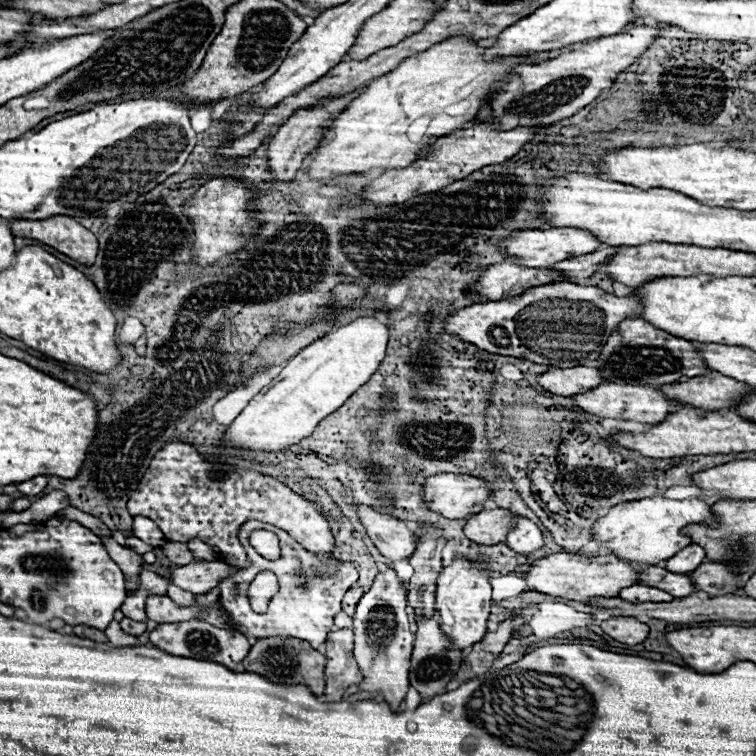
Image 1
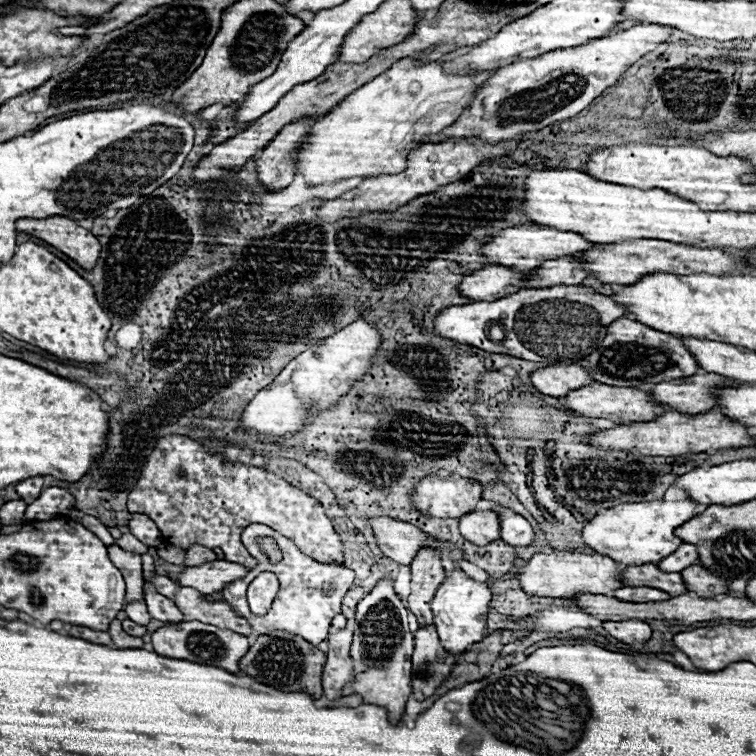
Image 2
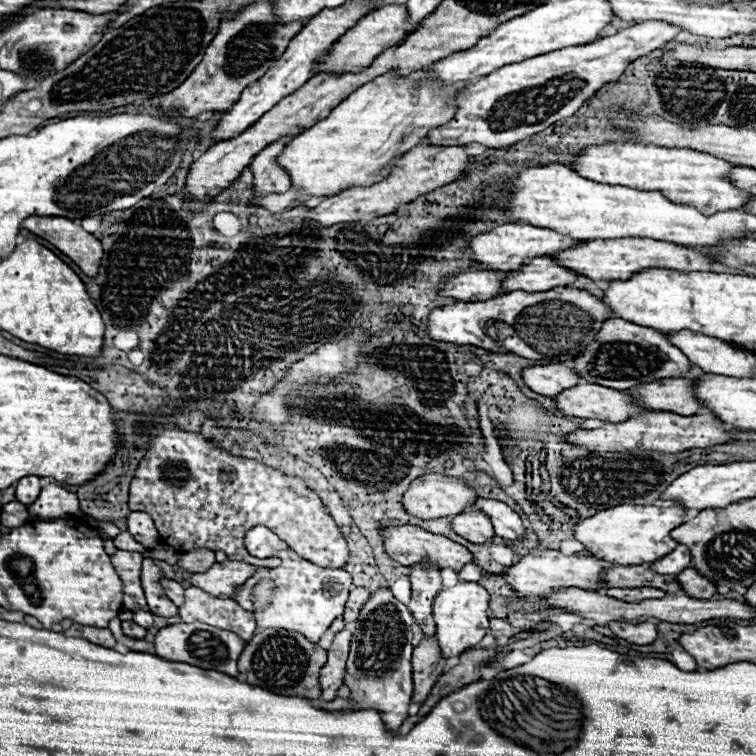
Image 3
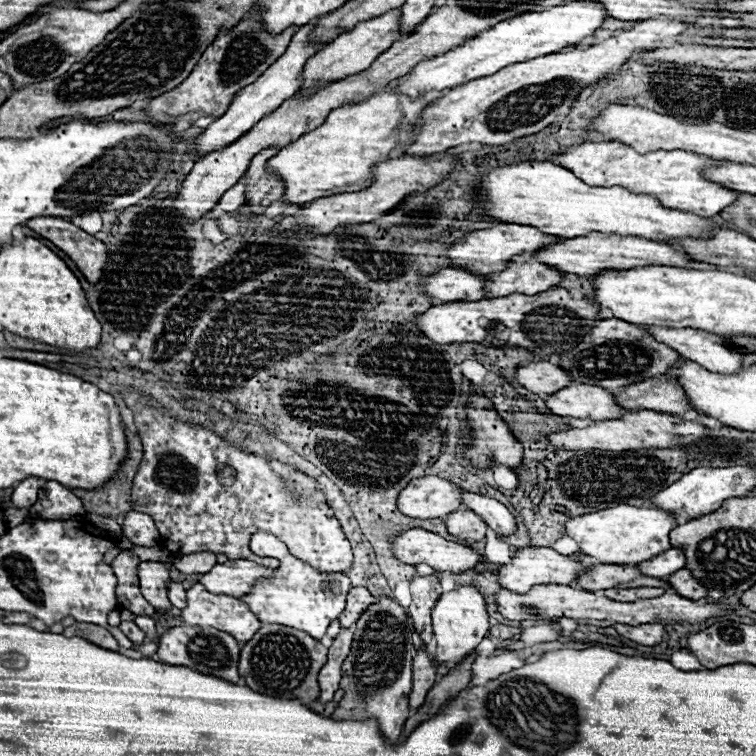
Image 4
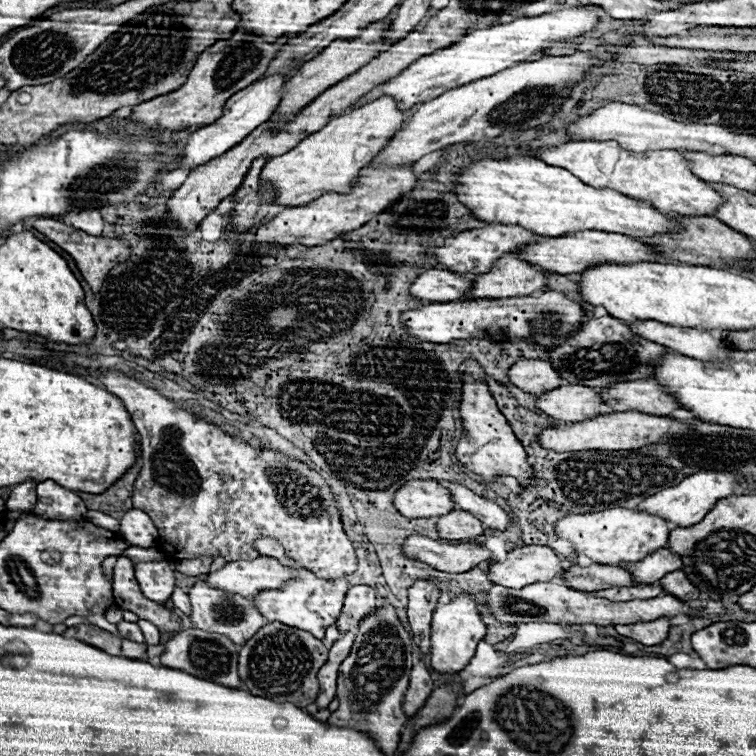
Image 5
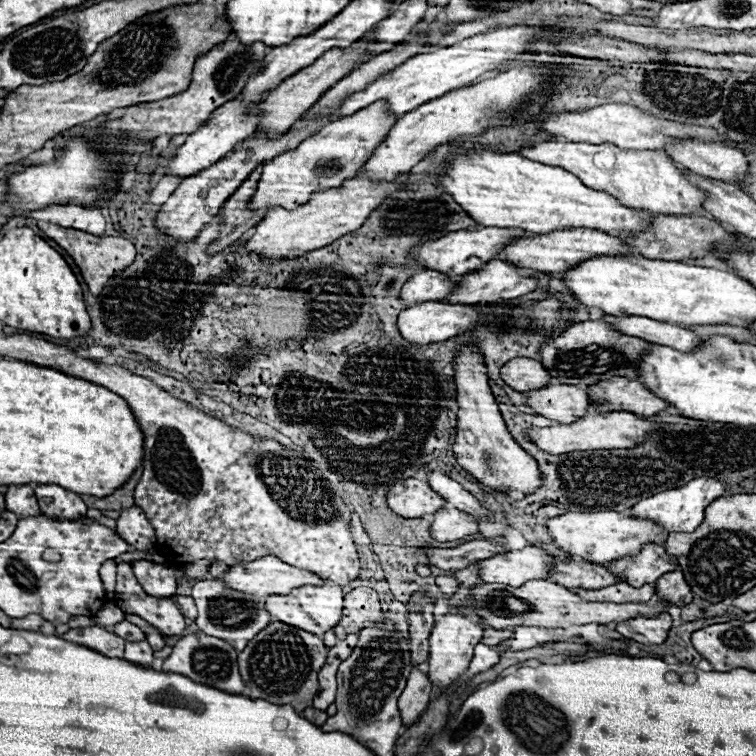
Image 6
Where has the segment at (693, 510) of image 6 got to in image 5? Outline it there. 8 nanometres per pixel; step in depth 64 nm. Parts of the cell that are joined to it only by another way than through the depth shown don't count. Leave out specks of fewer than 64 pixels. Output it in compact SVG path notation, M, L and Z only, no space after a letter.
M700 470L696 474L686 476L680 484L670 486L654 496L648 496L644 502L640 502L638 510L644 512L652 512L656 516L662 516L664 520L670 522L672 528L678 526L692 526L696 522L700 522L706 512L710 512L710 508L714 508L714 504L726 496L734 496L738 494L738 472L714 472L714 470Z

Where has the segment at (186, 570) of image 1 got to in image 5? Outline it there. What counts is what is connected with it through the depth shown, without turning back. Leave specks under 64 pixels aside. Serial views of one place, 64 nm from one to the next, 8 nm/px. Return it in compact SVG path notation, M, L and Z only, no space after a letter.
M258 556L256 560L228 562L216 572L210 572L206 582L222 592L234 592L246 598L254 598L264 588L280 588L294 574L270 556Z

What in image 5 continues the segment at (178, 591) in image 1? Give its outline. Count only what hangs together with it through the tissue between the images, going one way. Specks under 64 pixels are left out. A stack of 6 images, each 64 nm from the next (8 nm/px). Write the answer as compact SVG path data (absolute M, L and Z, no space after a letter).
M196 582L190 592L190 604L192 604L192 612L190 612L190 622L206 632L218 632L218 634L226 634L234 644L244 646L246 640L250 640L250 636L254 636L264 624L266 620L262 618L262 614L254 608L250 598L238 596L238 594L228 594L222 590L214 590L208 588L206 582Z

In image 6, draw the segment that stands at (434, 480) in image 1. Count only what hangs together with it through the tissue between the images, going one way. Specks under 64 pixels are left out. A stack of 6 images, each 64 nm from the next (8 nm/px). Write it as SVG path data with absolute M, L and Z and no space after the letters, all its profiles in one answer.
M406 478L388 492L388 506L404 518L424 518L446 506L446 500L430 488L428 482Z

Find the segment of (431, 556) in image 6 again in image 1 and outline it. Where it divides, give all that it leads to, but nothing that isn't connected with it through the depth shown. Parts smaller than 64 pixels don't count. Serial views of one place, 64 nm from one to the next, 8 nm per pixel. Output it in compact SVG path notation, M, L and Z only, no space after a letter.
M356 506L356 512L382 556L386 556L390 562L412 556L416 548L416 536L406 528L402 520L388 514L380 514L370 506Z

